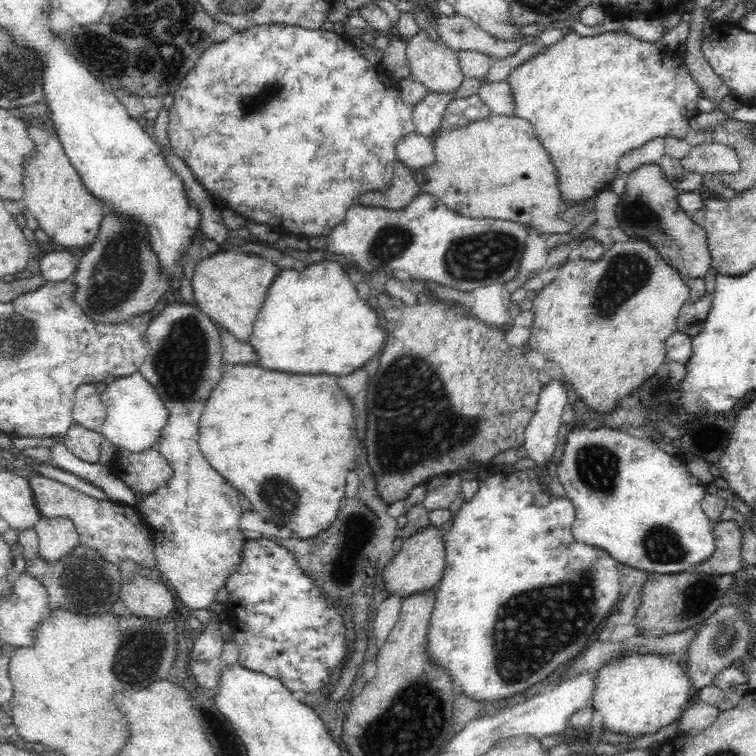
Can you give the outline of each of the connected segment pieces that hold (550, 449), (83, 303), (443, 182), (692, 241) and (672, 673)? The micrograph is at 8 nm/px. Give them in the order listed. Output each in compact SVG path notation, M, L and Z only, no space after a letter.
M552 379L544 385L537 403L536 413L530 420L524 435L527 458L538 466L547 467L553 462L556 436L561 427L561 417L568 404L566 381Z
M106 211L100 228L99 233L96 240L87 247L88 251L84 254L79 260L78 264L76 264L76 268L74 268L74 285L76 285L76 290L74 290L74 301L82 307L82 313L84 315L90 317L90 319L94 319L94 321L102 322L102 323L119 323L133 317L134 315L139 315L145 313L146 311L151 311L160 298L163 296L165 292L170 290L170 284L172 281L172 275L168 275L166 271L162 273L162 265L160 265L160 259L158 259L158 255L154 253L154 249L150 247L150 235L148 235L148 229L140 223L140 221L134 221L134 219L128 219L128 217L122 217L122 215L118 215L118 213L112 213L112 211Z
M490 112L490 114L488 114L486 118L482 118L482 120L476 120L476 122L468 124L468 126L454 128L454 130L447 131L446 134L440 135L433 142L433 151L435 154L434 162L425 168L416 170L414 178L421 193L427 193L440 199L447 207L450 207L450 210L455 210L468 218L493 218L494 220L502 219L505 221L526 223L530 228L533 228L539 233L564 234L570 230L568 220L564 222L560 217L563 211L563 204L561 204L562 193L560 193L560 189L558 189L557 174L550 162L549 154L542 148L538 140L534 127L527 120L522 120L517 116L496 116L493 112Z
M644 164L628 173L626 194L616 205L617 224L629 238L639 238L647 242L668 266L684 278L704 279L711 267L706 231L678 205L679 194L667 181L660 165Z
M626 654L616 662L608 662L597 672L596 684L591 703L593 712L601 713L602 722L607 730L622 736L638 736L638 734L654 734L660 728L672 724L681 716L683 707L689 704L692 695L691 683L679 663L670 660L668 654Z

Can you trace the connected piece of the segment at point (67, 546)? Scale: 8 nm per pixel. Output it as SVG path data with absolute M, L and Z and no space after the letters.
M40 516L34 528L38 538L38 555L46 561L57 561L69 553L78 543L79 535L71 518L54 520Z

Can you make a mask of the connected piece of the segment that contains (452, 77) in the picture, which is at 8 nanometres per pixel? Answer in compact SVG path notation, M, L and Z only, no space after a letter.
M422 28L407 41L406 55L412 77L428 91L456 92L465 79L459 65L459 52L430 38Z

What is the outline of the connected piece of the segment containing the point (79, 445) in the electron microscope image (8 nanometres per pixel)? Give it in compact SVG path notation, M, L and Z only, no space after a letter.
M73 424L65 433L63 442L67 446L68 451L72 452L74 456L80 458L83 462L98 464L102 437L98 430L87 430L82 426Z

